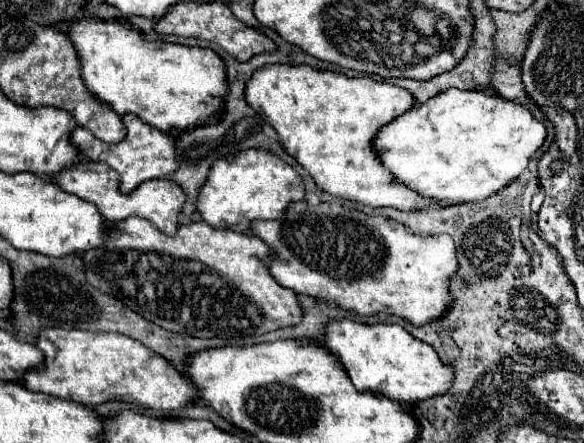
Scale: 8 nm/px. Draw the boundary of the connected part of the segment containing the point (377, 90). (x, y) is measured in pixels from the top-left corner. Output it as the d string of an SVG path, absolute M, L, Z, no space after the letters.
M267 65L253 73L253 79L245 91L249 105L255 111L265 113L267 121L273 123L275 131L281 135L285 151L311 173L319 189L369 207L393 207L399 211L419 211L431 203L431 199L409 189L393 173L389 173L373 147L373 139L383 125L417 107L415 97L407 89L379 83L369 77L347 77L343 73L317 71L309 65Z

